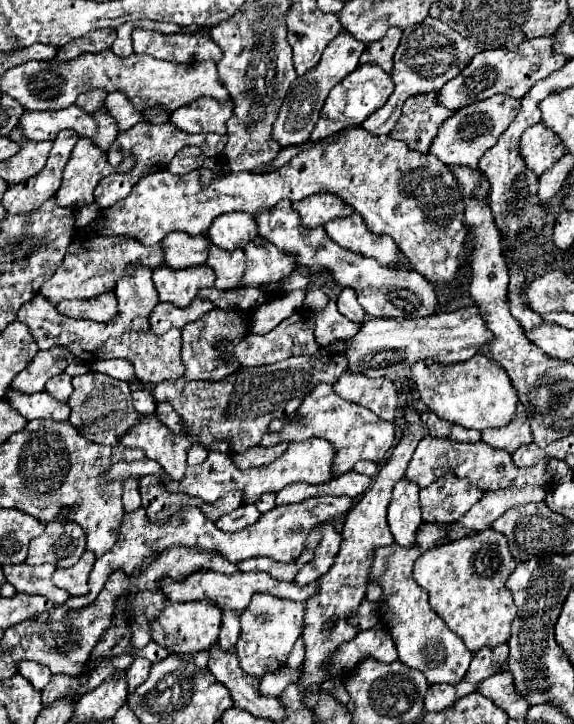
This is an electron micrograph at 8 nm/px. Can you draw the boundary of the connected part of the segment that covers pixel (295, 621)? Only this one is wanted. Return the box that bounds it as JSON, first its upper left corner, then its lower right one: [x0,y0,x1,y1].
[237,594,305,676]

